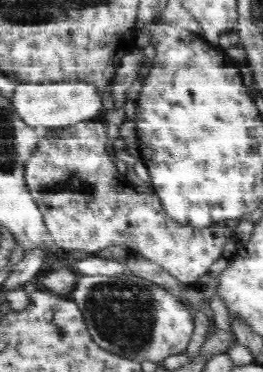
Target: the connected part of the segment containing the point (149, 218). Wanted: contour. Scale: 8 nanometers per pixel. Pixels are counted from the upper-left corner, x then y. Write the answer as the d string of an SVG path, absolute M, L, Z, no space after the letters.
M102 118L84 120L62 129L58 139L41 136L36 150L32 151L24 169L27 187L43 214L43 221L59 251L84 250L97 254L108 246L120 246L128 254L143 256L160 265L180 283L196 285L200 277L207 274L212 265L223 257L223 249L234 237L234 229L226 224L212 224L208 228L192 228L178 224L167 215L156 192L136 192L136 188L122 178L116 163L110 159L106 145L107 126Z

